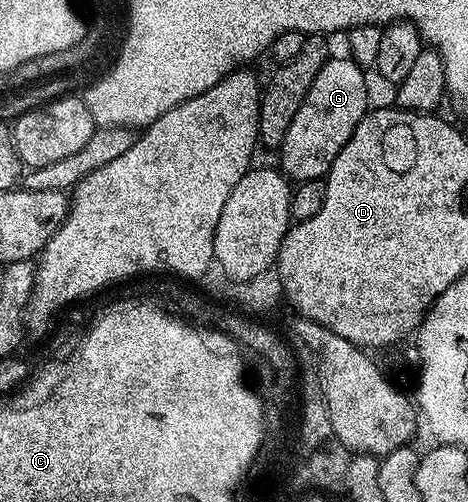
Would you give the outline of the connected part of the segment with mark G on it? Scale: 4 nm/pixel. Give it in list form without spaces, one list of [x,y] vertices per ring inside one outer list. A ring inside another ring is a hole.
[[[329,58],[322,70],[318,70],[314,86],[310,86],[302,106],[298,106],[298,114],[294,114],[290,121],[286,138],[282,138],[278,149],[278,168],[289,181],[324,180],[332,169],[334,158],[338,158],[342,146],[350,142],[358,122],[362,122],[362,118],[370,111],[365,69],[357,66],[350,58],[343,59]]]

